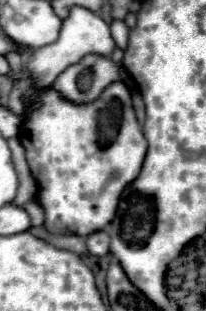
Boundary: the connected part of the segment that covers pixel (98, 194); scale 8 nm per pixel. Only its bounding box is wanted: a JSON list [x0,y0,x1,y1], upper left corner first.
[19,80,147,236]

